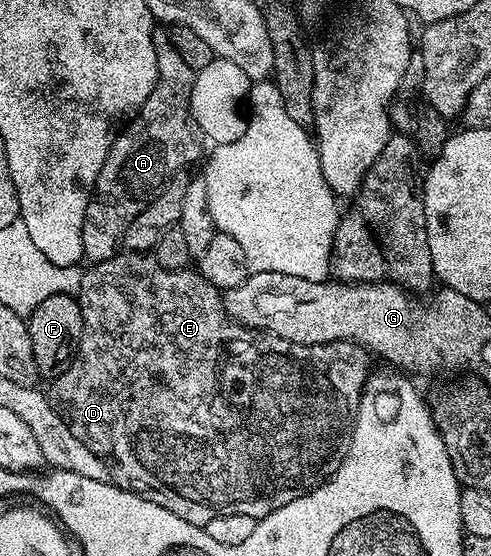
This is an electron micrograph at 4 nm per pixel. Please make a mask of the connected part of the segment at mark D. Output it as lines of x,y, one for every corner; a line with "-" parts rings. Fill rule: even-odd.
118,254
86,268
81,276
79,291
81,341
77,343
77,354
70,362
69,369
52,381
51,399
53,407
69,423
75,438
82,440
87,450
91,450
91,454
98,456
109,467
110,477
120,487
163,506
163,510
171,510
171,514
179,514
183,522
204,526
216,516
223,515
250,515
258,521
262,516
279,510
279,506
287,506
287,502
295,502
295,498
324,484
335,474
335,470
339,470
351,432
351,417
371,375
371,356
365,348
350,340
337,340
334,344
301,344
301,360
289,360
289,340
284,340
282,344
277,344
277,352
265,352
265,344
261,344
261,348
257,348
257,360
237,360
237,364
225,364
221,372
209,372
209,368
205,368
205,372
201,372
201,368
185,368
185,360
173,352
173,344
165,340
165,332
161,332
161,328
157,328
157,320
149,316
149,276
170,276
173,269
160,267
149,254

